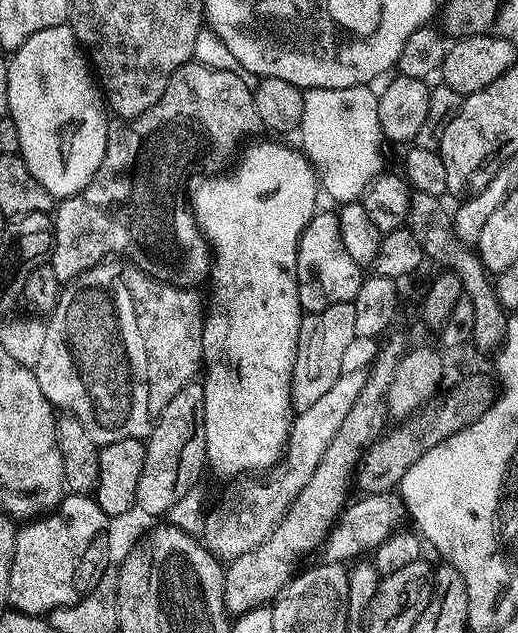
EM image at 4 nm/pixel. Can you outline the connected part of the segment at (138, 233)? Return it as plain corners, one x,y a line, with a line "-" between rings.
194,61
176,69
157,105
145,109
145,113
137,117
115,121
108,126
107,155
101,161
93,181
54,208
55,244
51,246
49,262
60,284
70,283
108,257
126,261
152,279
174,287
195,289
200,286
198,283
206,284
209,279
209,244
189,210
185,198
188,194
187,178
198,169
199,163
211,167
226,159
234,160
240,150
239,142
246,135
260,130
260,127
254,94
242,81
238,71
226,72

